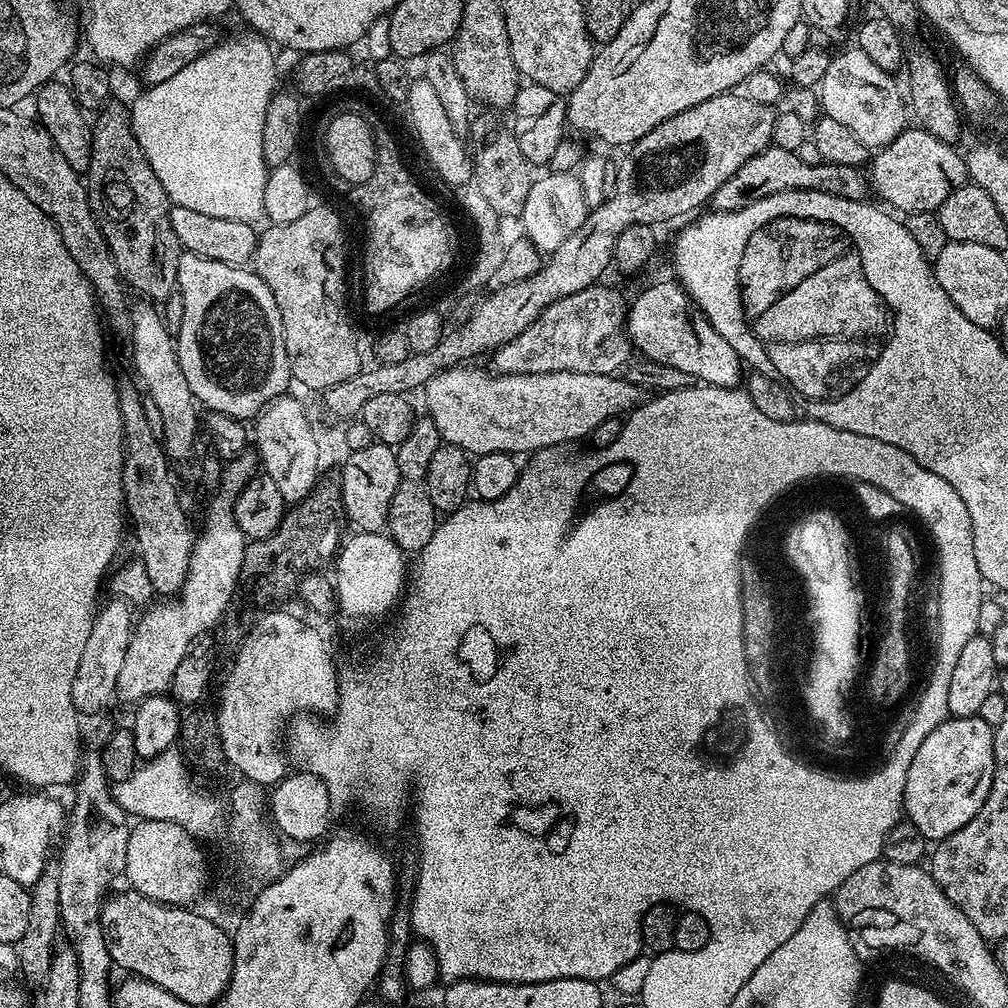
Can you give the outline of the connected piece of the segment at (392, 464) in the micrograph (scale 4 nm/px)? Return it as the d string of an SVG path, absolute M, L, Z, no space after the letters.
M375 442L364 450L348 452L345 457L340 468L340 481L347 523L362 532L380 532L388 519L394 490L398 490L396 453L389 445Z

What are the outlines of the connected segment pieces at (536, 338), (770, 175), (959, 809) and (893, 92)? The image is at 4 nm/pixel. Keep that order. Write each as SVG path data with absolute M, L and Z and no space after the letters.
M593 286L554 302L518 338L501 346L491 357L491 367L505 376L514 374L619 373L624 359L633 355L634 345L626 331L626 300L612 288Z
M769 146L754 158L750 158L750 162L746 162L746 166L742 166L742 170L734 174L734 178L722 182L722 186L718 186L718 190L712 196L710 204L715 211L733 212L750 202L766 198L770 194L794 190L810 190L847 200L863 201L867 197L864 195L869 195L870 185L863 175L860 177L857 169L850 166L834 166L826 163L809 166L798 158L796 152Z
M983 715L954 716L943 720L930 734L926 734L926 742L914 754L914 762L910 762L910 771L906 774L904 787L903 811L907 819L923 834L925 841L939 842L944 840L954 830L966 826L974 814L986 802L988 791L992 785L992 772L996 768L996 755L992 741L993 725L984 721Z
M859 46L833 55L818 85L823 115L842 122L842 126L848 127L854 138L870 150L882 149L904 132L909 123L908 116L910 120L905 93L904 96L900 93L896 79L893 73L882 70L882 66L874 66Z

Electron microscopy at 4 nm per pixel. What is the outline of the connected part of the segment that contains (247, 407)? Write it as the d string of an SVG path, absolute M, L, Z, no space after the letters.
M181 251L176 288L180 296L180 333L177 331L174 336L178 362L193 396L203 407L205 404L209 413L220 412L248 422L289 391L293 378L282 334L282 314L278 314L274 294L270 294L266 282L255 271Z

